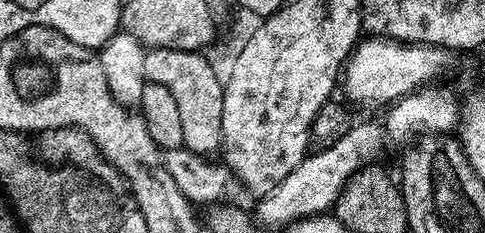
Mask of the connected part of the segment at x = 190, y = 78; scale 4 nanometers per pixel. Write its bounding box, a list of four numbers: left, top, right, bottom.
[142,48,224,156]

